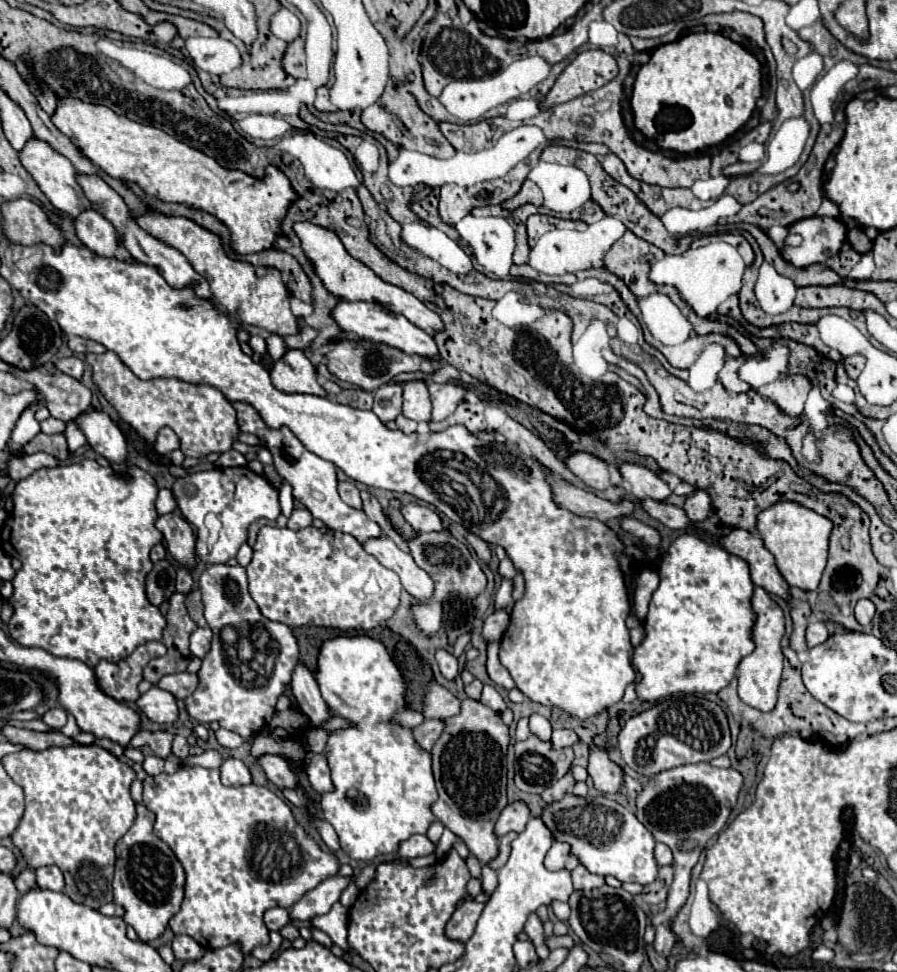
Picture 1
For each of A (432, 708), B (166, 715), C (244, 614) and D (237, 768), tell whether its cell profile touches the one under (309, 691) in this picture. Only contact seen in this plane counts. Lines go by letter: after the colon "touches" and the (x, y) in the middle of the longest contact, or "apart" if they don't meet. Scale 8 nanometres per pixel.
A: apart
B: apart
C: touches (291, 674)
D: apart

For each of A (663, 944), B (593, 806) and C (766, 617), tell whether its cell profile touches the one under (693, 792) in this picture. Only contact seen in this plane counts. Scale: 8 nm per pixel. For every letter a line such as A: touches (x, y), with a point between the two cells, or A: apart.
A: touches (662, 924)
B: touches (645, 826)
C: apart

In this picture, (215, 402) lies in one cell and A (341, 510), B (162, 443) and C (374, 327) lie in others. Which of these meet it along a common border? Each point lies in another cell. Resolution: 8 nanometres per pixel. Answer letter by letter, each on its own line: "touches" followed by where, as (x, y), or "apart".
A: touches (236, 417)
B: touches (173, 431)
C: apart

